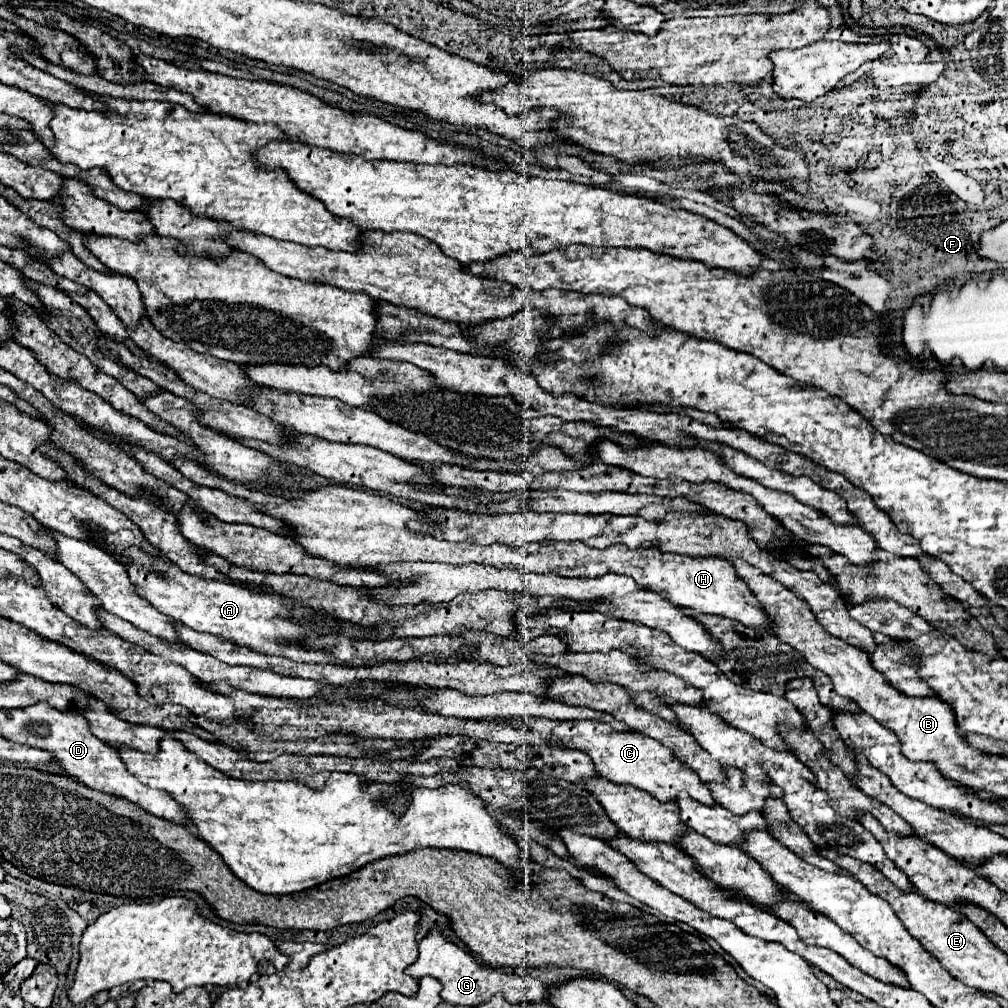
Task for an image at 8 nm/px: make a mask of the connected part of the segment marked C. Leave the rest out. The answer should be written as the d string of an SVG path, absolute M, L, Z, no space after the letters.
M508 718L508 720L500 720L500 722L514 724L514 726L520 726L524 730L536 730L546 740L558 740L560 738L568 748L576 748L576 750L586 752L592 758L596 772L614 784L634 786L638 790L652 794L654 798L658 798L662 802L674 802L680 792L686 792L690 798L694 798L706 806L716 804L710 788L702 780L698 780L696 772L690 770L690 766L682 764L682 760L678 760L670 752L670 748L666 748L664 744L658 744L658 740L648 738L640 732L616 732L608 724L592 722L592 720L558 722L558 720L548 720L548 718L526 718L526 720Z

